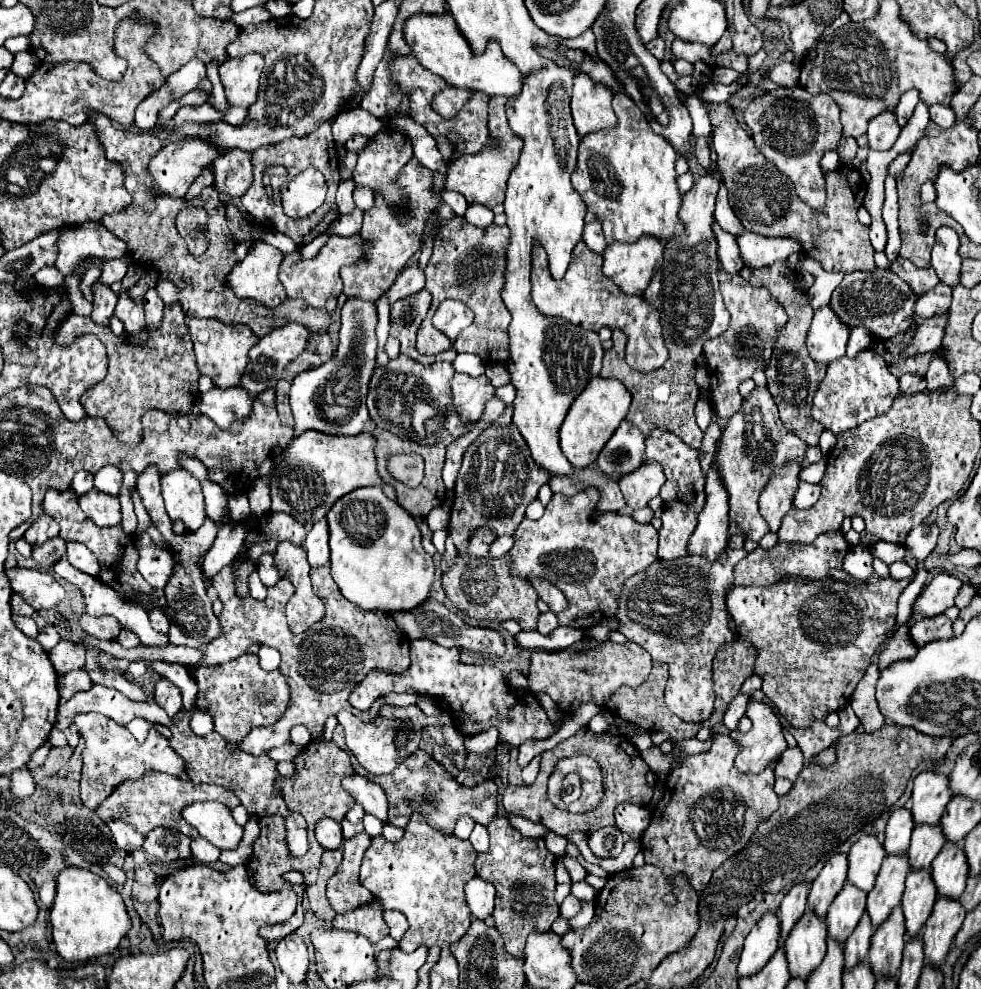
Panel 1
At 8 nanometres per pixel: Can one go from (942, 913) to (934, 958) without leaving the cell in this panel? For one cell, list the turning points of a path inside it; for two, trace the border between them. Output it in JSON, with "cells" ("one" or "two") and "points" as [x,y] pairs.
{"cells":"one","points":[[948,925]]}

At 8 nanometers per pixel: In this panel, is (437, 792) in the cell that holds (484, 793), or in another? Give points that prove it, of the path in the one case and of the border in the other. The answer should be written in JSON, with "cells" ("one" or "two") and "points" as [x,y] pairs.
{"cells":"one","points":[[460,798]]}

